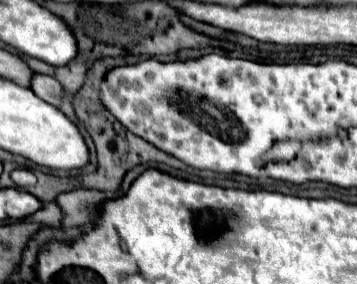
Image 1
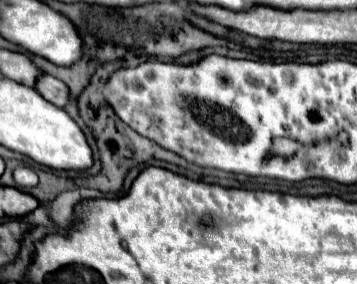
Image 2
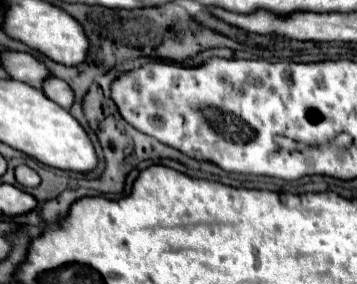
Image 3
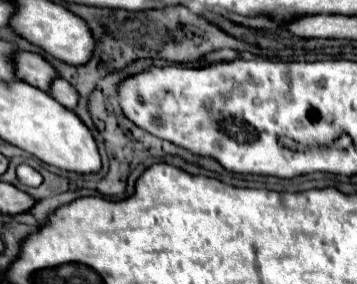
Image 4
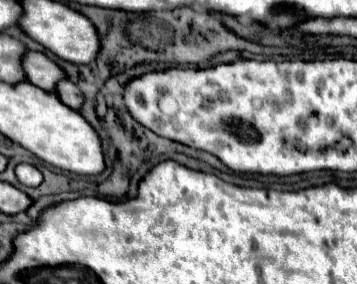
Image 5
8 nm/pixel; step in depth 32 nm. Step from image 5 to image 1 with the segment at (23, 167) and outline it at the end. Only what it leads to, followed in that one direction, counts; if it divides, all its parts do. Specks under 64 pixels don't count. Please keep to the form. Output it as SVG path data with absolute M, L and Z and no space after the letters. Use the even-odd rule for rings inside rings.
M16 168L12 172L12 180L16 182L16 186L20 188L26 188L26 186L34 186L36 184L36 176L32 170L26 170L26 168Z

